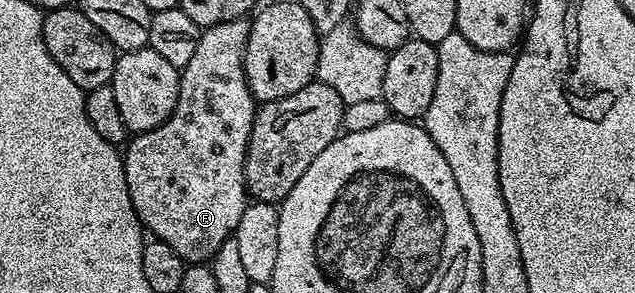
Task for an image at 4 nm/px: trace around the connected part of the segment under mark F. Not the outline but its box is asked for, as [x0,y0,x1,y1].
[122,18,258,264]

